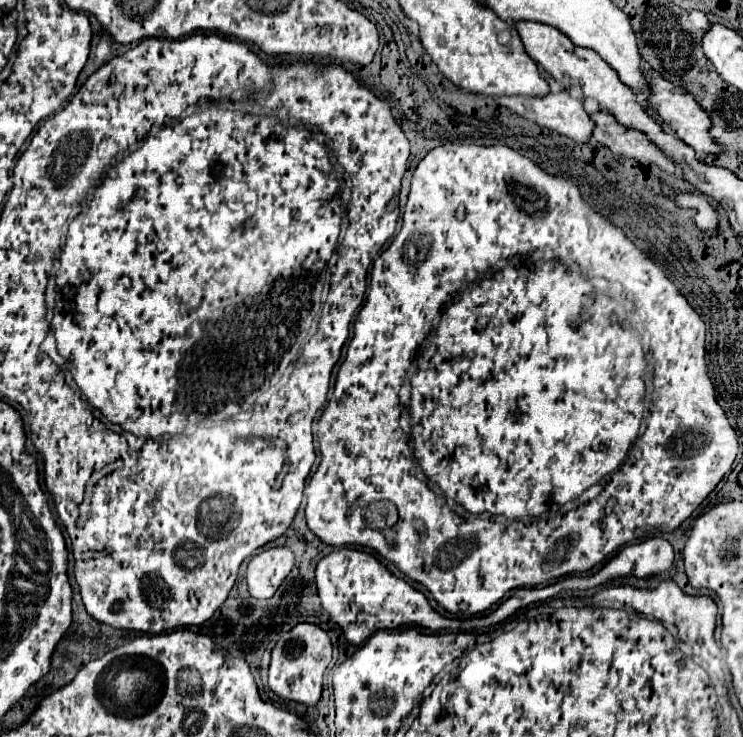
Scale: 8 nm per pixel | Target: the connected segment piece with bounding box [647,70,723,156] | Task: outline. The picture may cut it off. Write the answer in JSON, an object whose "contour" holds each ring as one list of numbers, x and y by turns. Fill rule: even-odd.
{"contour":[[649,70,647,72,647,76,649,76,649,82,651,82,651,90,653,90,653,94,651,94,651,106,655,108,655,114,667,124,667,126,671,126,673,128,673,132,687,144,687,146,691,146,697,154,701,154,701,156,719,156,719,154,723,154,723,148,715,142,715,138,709,134,709,130,711,130,711,120,709,120,709,114,701,108,701,106,697,106,697,100,689,94,689,92,685,92,685,88,681,88,681,86,677,86,677,84,673,84,673,82,667,82,667,80,661,80,661,76,657,74,657,72,653,72,653,70]]}

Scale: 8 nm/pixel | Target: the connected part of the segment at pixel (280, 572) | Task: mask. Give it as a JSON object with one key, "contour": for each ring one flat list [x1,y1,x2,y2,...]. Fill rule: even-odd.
{"contour":[[275,546,253,556,247,568,249,592,257,600,271,598,295,566,295,554,287,546]]}

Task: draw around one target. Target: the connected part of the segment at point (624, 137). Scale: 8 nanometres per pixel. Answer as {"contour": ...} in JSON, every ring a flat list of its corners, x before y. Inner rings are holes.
{"contour":[[599,110,591,118,595,120,593,138,599,144,607,146,611,152,615,152,619,156,629,156,639,162,657,164,661,170,673,174,673,170,675,170,673,162,653,142,649,142,641,130,625,128,623,124,619,124,615,120,615,116,611,112,605,112,605,110]]}

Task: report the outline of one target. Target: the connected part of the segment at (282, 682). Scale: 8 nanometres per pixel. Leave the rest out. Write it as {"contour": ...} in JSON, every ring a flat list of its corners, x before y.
{"contour":[[297,624,291,632,275,644,271,652,269,666,269,688,283,700,293,700,299,704,317,704,321,698,323,672,331,662,331,640,315,624]]}

